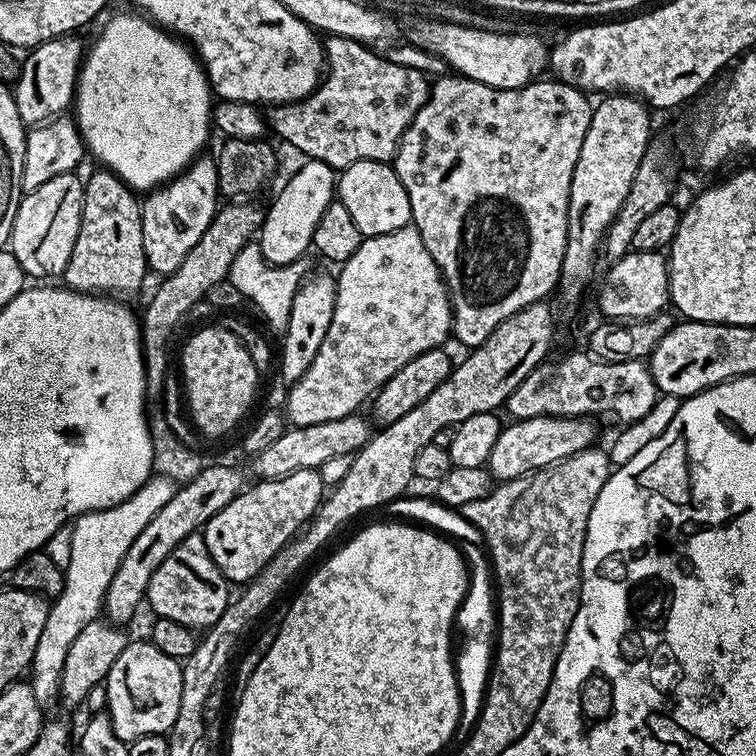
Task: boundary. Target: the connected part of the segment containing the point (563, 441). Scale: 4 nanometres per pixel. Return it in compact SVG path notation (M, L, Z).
M535 416L512 420L501 427L498 442L494 442L494 450L490 450L486 467L496 482L527 476L537 468L557 464L559 460L593 447L597 443L596 424L595 419L583 416Z

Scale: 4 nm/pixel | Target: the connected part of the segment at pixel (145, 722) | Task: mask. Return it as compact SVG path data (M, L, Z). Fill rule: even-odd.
M129 642L122 654L118 654L118 662L110 666L106 687L106 711L118 738L131 742L146 734L167 734L174 726L174 718L178 718L178 702L182 698L182 664L170 658L170 654L162 654L162 650L151 642Z

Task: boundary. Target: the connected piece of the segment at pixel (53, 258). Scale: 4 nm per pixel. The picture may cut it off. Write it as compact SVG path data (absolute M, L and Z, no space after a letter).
M71 172L58 174L58 178L50 178L50 182L38 186L38 190L23 193L14 218L10 251L18 258L25 277L59 277L66 270L82 218L84 185L78 177Z

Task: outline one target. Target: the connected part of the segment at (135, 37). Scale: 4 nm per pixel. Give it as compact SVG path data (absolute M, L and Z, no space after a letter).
M135 14L136 16L116 16L113 18L112 21L109 22L108 25L105 26L104 29L100 32L100 37L97 38L96 41L93 42L92 48L91 44L90 47L87 49L86 55L80 65L80 75L76 81L76 91L74 93L74 119L76 121L76 125L80 127L80 137L84 139L84 146L85 149L89 153L92 152L94 155L97 156L98 159L101 160L103 167L110 171L119 178L119 180L123 180L125 184L128 185L129 188L133 190L141 190L140 188L144 188L143 190L151 190L154 188L159 188L165 182L172 179L173 176L179 174L179 172L183 172L185 168L188 167L189 164L192 163L193 160L196 159L197 156L201 155L205 151L204 143L208 140L208 128L210 132L210 125L212 124L212 109L214 107L214 93L208 83L208 77L204 74L204 69L193 49L189 47L187 43L183 39L177 38L173 33L157 26L151 19L145 18L143 15Z

